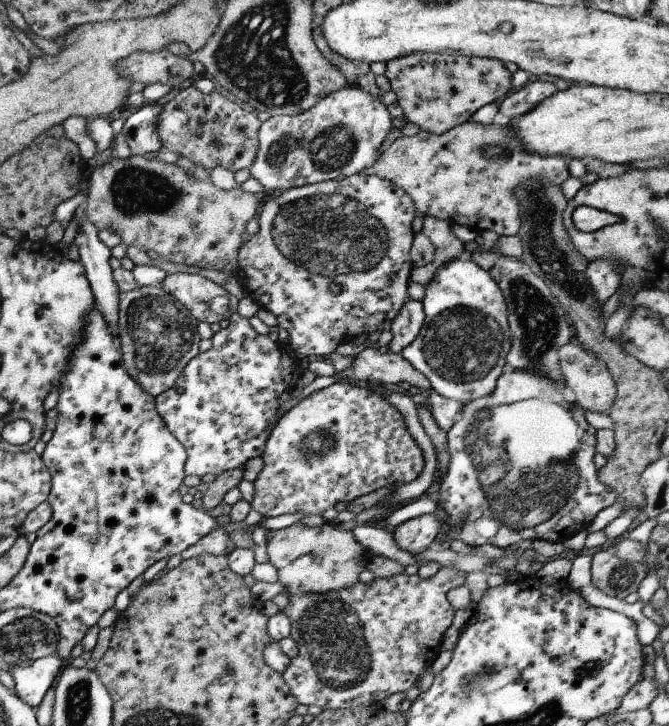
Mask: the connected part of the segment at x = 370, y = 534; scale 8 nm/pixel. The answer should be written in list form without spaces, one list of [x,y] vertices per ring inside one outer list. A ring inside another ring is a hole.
[[[361,524],[361,526],[355,526],[350,532],[358,544],[363,545],[371,555],[383,556],[387,560],[400,562],[404,566],[410,563],[415,564],[417,567],[425,564],[425,562],[419,562],[412,558],[409,553],[401,550],[395,544],[392,535],[378,524]]]

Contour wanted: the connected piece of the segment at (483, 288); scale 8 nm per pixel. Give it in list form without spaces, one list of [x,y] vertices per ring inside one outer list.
[[[467,255],[449,260],[441,268],[437,268],[433,278],[425,286],[420,301],[425,320],[415,340],[409,346],[405,346],[399,354],[427,378],[432,390],[445,398],[464,404],[467,400],[473,401],[491,394],[505,365],[505,356],[511,348],[507,308],[503,295],[491,276],[486,270],[481,270],[475,262],[471,262]]]

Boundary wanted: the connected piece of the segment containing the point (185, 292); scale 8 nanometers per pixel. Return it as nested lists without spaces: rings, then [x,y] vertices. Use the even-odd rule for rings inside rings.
[[[178,272],[165,275],[159,282],[160,287],[176,298],[195,317],[198,322],[213,324],[219,320],[229,319],[236,312],[237,299],[222,286],[213,283],[199,274]],[[213,298],[225,298],[227,310],[225,314],[217,314],[211,310]]]

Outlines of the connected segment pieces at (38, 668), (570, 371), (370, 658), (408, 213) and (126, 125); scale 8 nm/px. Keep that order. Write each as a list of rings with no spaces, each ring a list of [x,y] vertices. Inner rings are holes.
[[[55,655],[44,656],[27,666],[9,666],[15,693],[27,706],[35,709],[49,686],[52,686],[63,667]]]
[[[571,343],[563,344],[557,350],[557,356],[563,386],[569,388],[574,394],[573,404],[580,406],[585,412],[607,414],[613,404],[615,385],[605,363],[582,346],[575,346]]]
[[[440,566],[439,570],[431,578],[425,578],[425,580],[421,580],[418,574],[405,575],[403,573],[399,574],[399,576],[391,576],[391,578],[375,577],[375,580],[371,584],[363,584],[357,581],[351,588],[343,588],[343,590],[317,594],[291,594],[291,596],[288,596],[289,602],[287,602],[287,607],[282,612],[283,614],[287,614],[287,618],[289,618],[290,631],[288,636],[297,644],[297,656],[291,659],[289,666],[280,675],[283,678],[283,682],[287,684],[291,696],[297,700],[297,703],[307,706],[313,704],[314,706],[319,706],[321,709],[329,708],[329,710],[350,709],[359,708],[359,706],[371,706],[378,703],[379,700],[387,698],[389,694],[395,694],[395,692],[403,692],[409,689],[424,667],[435,660],[435,657],[440,652],[441,638],[443,638],[445,630],[449,628],[454,613],[453,608],[447,602],[446,594],[451,588],[464,584],[463,574],[463,571],[456,570],[453,566]]]
[[[357,173],[356,175],[343,177],[341,180],[321,181],[284,190],[276,198],[269,196],[263,203],[259,218],[257,218],[257,233],[245,237],[245,241],[239,246],[239,250],[237,250],[236,278],[244,291],[244,296],[245,294],[248,295],[257,306],[269,310],[275,316],[276,324],[287,332],[289,345],[297,355],[306,357],[327,356],[339,344],[346,341],[351,343],[355,336],[369,335],[375,331],[381,332],[386,325],[391,324],[397,310],[409,300],[407,285],[410,282],[409,273],[412,267],[409,249],[414,237],[413,230],[411,230],[411,220],[415,218],[416,214],[411,198],[400,187],[375,175],[363,176],[363,174]]]
[[[159,102],[146,103],[125,119],[120,132],[133,154],[143,156],[160,149],[157,116],[161,110],[163,104]]]

